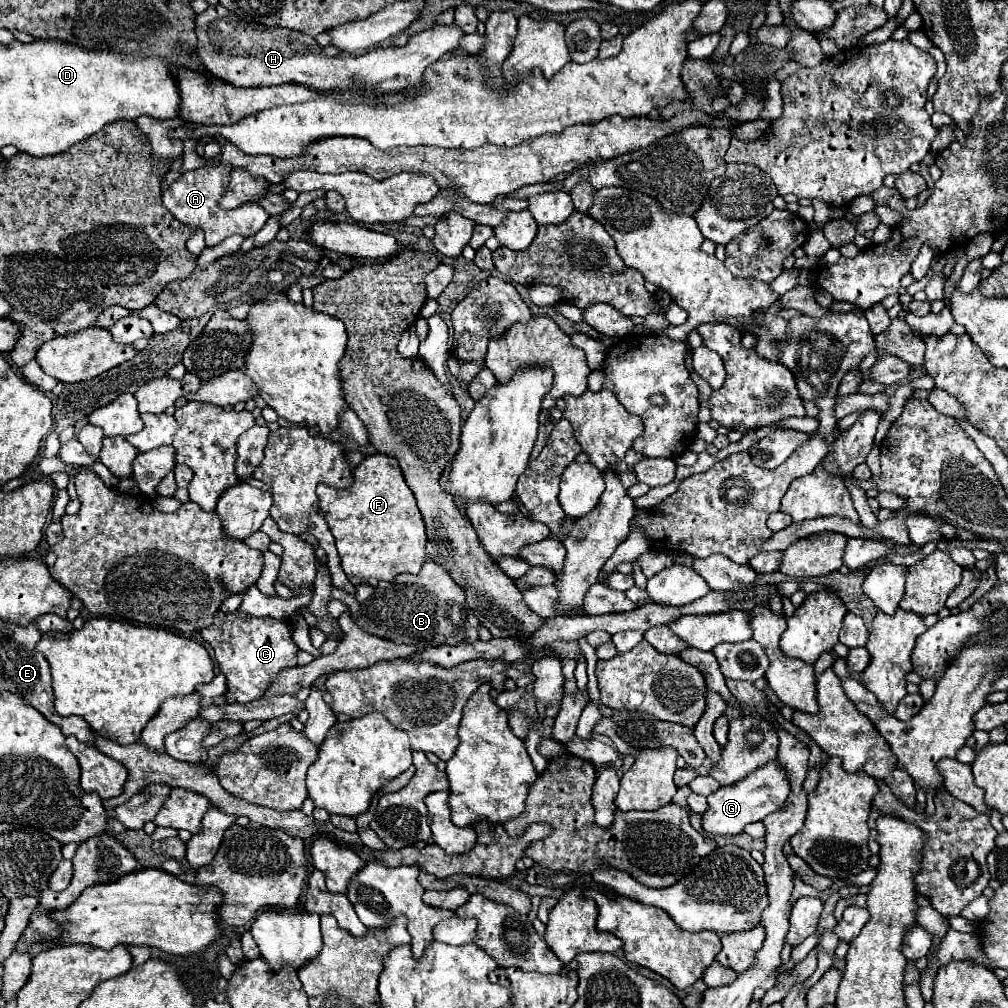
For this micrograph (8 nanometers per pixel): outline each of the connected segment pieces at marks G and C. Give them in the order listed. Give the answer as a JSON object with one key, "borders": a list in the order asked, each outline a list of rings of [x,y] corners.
{"borders":[[[[774,762],[752,772],[742,782],[724,786],[708,796],[708,810],[702,814],[702,828],[710,836],[738,836],[744,832],[744,826],[764,820],[768,814],[780,810],[790,794],[790,784],[784,778],[784,770]]],[[[216,612],[214,622],[200,630],[204,642],[214,648],[214,658],[220,666],[220,672],[226,676],[228,692],[224,694],[226,704],[248,704],[264,696],[266,688],[278,680],[280,670],[296,666],[298,646],[292,640],[294,626],[288,620],[276,618],[256,618],[244,612]]]]}

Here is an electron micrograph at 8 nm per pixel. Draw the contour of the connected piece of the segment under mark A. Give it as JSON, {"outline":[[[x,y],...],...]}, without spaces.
{"outline":[[[218,164],[218,166],[202,166],[190,172],[184,172],[176,182],[172,182],[168,188],[162,190],[162,204],[168,208],[168,212],[178,218],[184,224],[190,226],[200,226],[204,228],[206,236],[206,246],[216,246],[224,238],[232,234],[240,236],[254,236],[270,218],[270,214],[260,206],[260,204],[242,204],[234,210],[224,210],[220,208],[220,198],[224,190],[228,188],[228,174],[232,172],[232,166],[228,164]]]}

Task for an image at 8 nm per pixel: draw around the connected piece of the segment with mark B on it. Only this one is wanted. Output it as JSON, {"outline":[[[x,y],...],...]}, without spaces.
{"outline":[[[428,560],[416,576],[400,574],[394,578],[394,582],[380,582],[374,594],[364,602],[364,608],[360,606],[356,624],[368,634],[416,648],[472,644],[478,640],[480,630],[480,620],[466,606],[464,590],[440,564],[432,560]]]}

